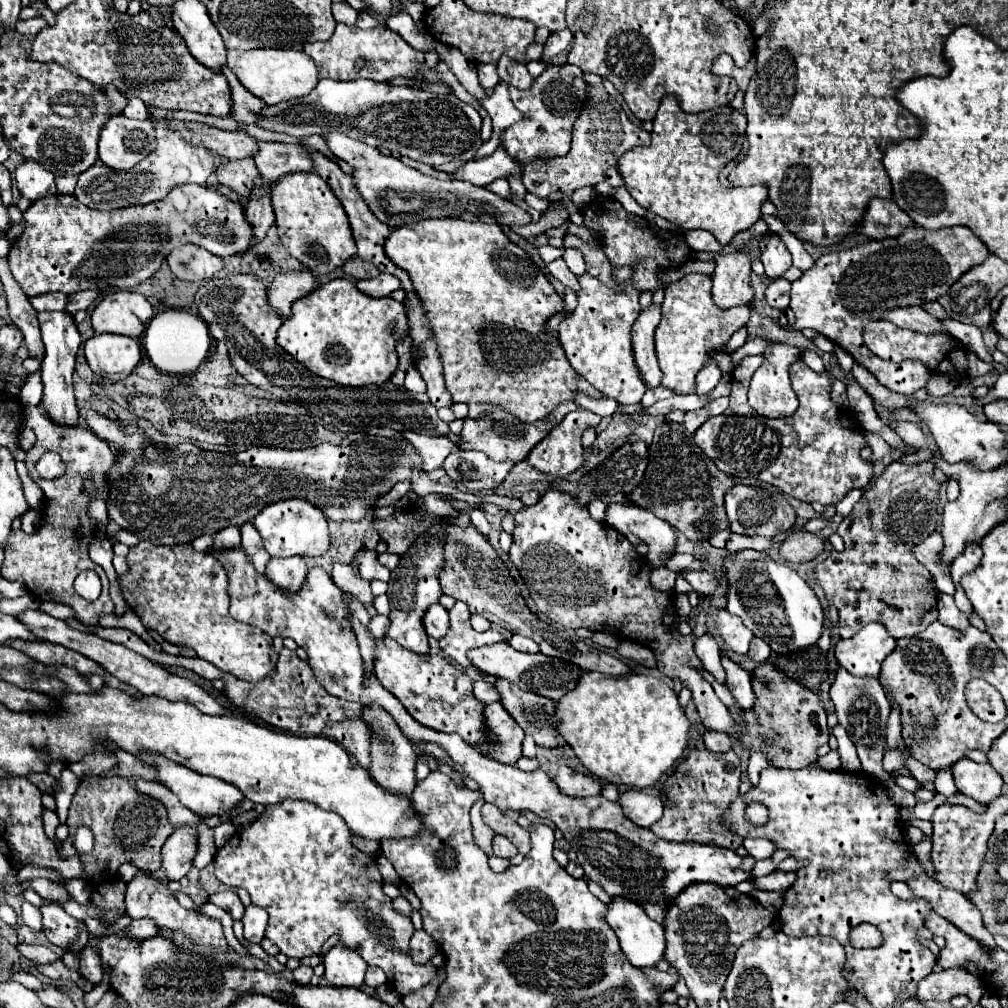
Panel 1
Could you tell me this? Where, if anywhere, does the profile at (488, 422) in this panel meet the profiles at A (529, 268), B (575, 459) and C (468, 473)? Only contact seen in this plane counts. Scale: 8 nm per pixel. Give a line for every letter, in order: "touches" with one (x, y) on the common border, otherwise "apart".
A: touches (515, 415)
B: touches (548, 433)
C: touches (488, 455)

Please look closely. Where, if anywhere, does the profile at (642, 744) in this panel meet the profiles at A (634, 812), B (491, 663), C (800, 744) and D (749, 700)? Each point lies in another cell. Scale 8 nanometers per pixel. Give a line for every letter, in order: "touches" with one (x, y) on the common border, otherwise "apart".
A: touches (636, 788)
B: touches (573, 688)
C: apart
D: apart

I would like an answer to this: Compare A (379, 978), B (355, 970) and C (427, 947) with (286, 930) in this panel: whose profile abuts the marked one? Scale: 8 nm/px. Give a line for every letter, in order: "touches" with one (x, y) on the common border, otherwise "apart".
A: touches (381, 969)
B: touches (356, 952)
C: touches (411, 954)

